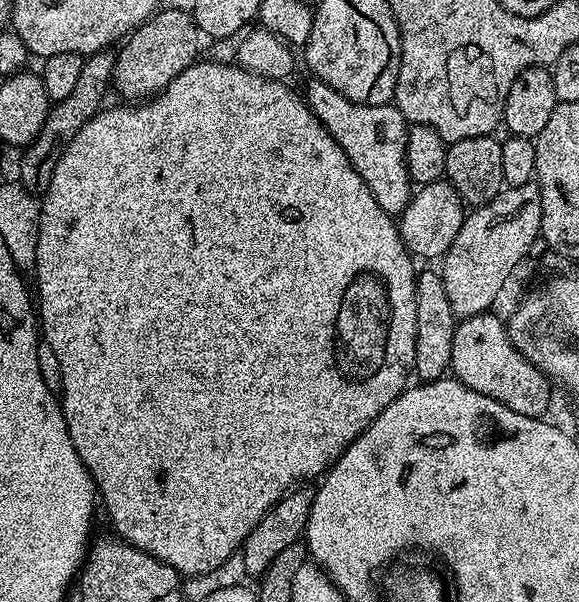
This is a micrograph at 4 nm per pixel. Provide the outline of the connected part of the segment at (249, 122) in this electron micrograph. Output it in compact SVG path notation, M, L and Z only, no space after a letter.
M199 59L188 69L181 71L171 83L146 103L120 104L116 109L104 108L96 117L89 119L89 123L85 123L81 131L77 131L77 135L61 155L49 187L41 194L39 238L33 270L36 285L34 288L37 290L37 320L41 326L42 340L46 348L47 345L51 348L51 353L59 364L59 377L63 380L61 404L67 430L73 439L73 447L77 455L83 461L87 472L91 474L92 481L95 482L96 490L101 487L113 487L113 499L129 497L137 503L137 507L141 507L145 513L155 517L153 523L153 527L157 529L155 539L151 537L151 545L143 545L140 550L175 568L184 578L193 577L212 571L215 567L221 566L221 563L225 563L234 553L240 552L243 540L250 535L253 527L257 527L259 520L283 498L284 493L296 483L311 479L307 477L318 478L326 474L329 466L369 428L373 419L377 419L377 415L381 415L381 411L385 411L385 407L389 407L389 403L393 403L393 399L397 399L399 394L408 388L407 376L409 378L412 376L415 364L417 268L415 269L416 262L407 252L392 214L381 211L381 207L377 207L377 199L373 199L373 191L365 187L365 179L357 175L345 151L341 151L333 135L329 135L327 128L315 118L306 100L300 94L298 97L287 83L251 73L247 69L242 69L237 63L223 65L210 59Z

